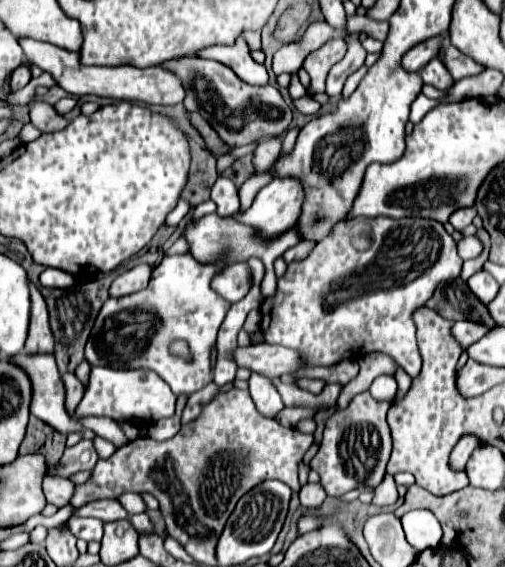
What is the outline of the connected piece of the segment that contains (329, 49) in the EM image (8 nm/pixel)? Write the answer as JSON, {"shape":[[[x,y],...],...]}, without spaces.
{"shape":[[[329,40],[319,50],[311,52],[305,58],[303,68],[311,76],[311,90],[313,92],[323,92],[325,90],[325,78],[327,78],[329,70],[337,62],[341,62],[341,58],[345,56],[345,52],[347,52],[345,40]]]}

